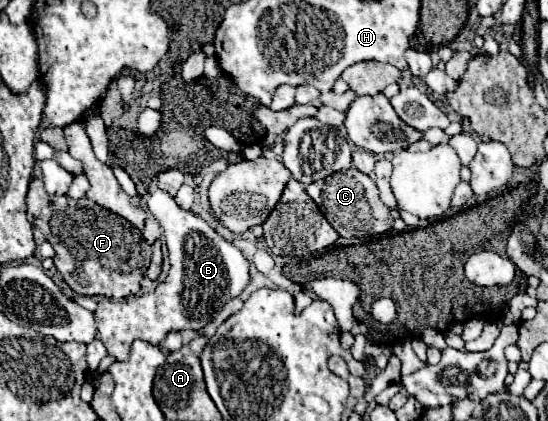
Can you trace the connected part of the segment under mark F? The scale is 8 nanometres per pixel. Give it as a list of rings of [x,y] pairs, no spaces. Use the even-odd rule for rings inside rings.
[[[33,177],[27,191],[27,211],[33,215],[33,225],[55,249],[55,267],[63,281],[81,295],[129,297],[139,291],[139,283],[149,267],[151,247],[141,237],[141,231],[127,219],[103,209],[87,197],[71,199],[67,195],[49,195],[41,179]]]

